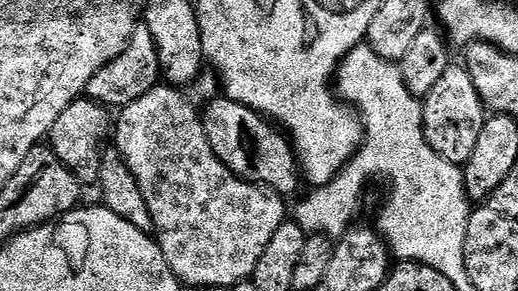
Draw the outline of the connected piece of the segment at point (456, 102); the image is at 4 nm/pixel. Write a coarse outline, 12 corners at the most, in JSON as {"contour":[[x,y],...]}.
{"contour":[[465,66],[444,70],[422,100],[440,158],[472,158],[487,109]]}

